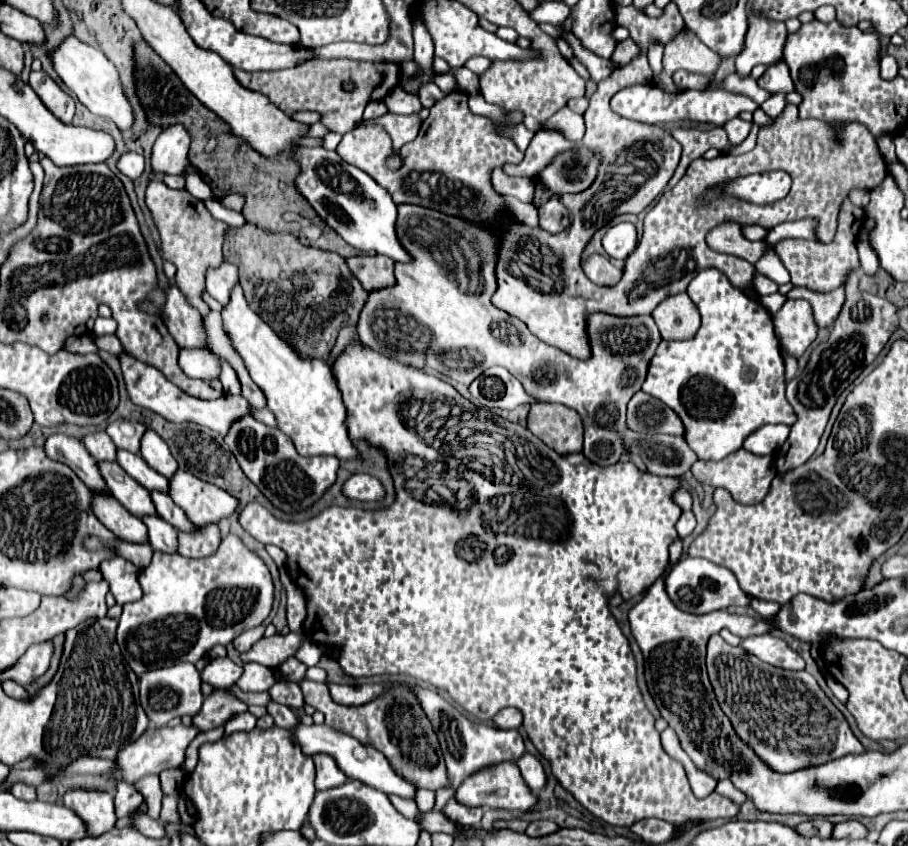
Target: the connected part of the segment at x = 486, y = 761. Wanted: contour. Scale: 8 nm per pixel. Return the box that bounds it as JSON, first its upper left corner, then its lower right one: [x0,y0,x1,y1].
[409,684,525,812]

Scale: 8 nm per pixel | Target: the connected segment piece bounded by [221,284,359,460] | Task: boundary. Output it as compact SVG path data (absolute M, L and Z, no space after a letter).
M239 284L233 286L231 298L221 310L221 318L231 346L243 358L243 364L253 382L265 392L267 408L273 412L277 428L293 440L299 454L331 454L339 460L357 458L359 454L349 440L347 428L339 424L339 416L345 416L343 400L339 390L335 390L335 382L331 382L329 366L325 360L303 358L287 340L275 334L275 330L259 314L255 314L255 310L249 308Z

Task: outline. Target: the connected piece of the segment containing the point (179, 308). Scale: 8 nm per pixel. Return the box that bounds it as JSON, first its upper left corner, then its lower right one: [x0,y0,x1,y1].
[163,284,203,348]

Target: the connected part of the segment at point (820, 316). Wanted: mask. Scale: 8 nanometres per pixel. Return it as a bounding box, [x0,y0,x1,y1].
[785,286,845,330]

